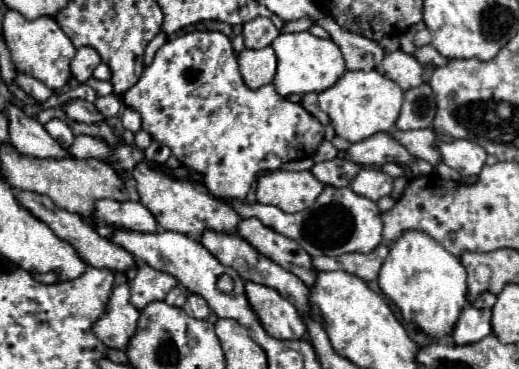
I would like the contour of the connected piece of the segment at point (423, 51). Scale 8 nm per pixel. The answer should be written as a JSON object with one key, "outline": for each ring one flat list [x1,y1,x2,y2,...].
{"outline":[[425,45,425,47,419,47,415,53,413,53,413,57,419,61,419,63,427,63,427,65,435,65,435,67,443,67,449,59,447,57,443,57,435,47,431,47,431,45]]}

